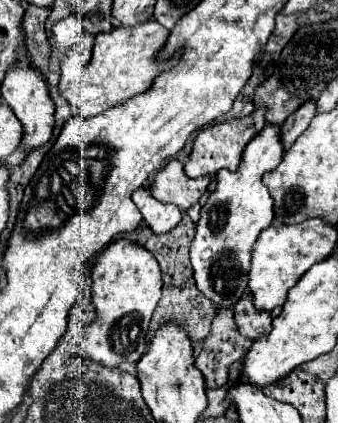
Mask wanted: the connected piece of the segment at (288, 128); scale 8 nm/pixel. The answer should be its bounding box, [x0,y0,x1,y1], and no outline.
[280,101,316,151]

